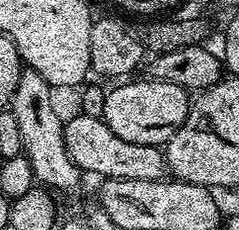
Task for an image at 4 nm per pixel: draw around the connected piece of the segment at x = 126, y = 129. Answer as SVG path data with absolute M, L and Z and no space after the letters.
M151 78L136 79L117 83L120 84L117 88L107 89L106 110L102 118L106 126L110 126L110 130L114 130L118 138L126 138L126 142L163 146L186 118L190 103L189 89L174 82L162 82Z

